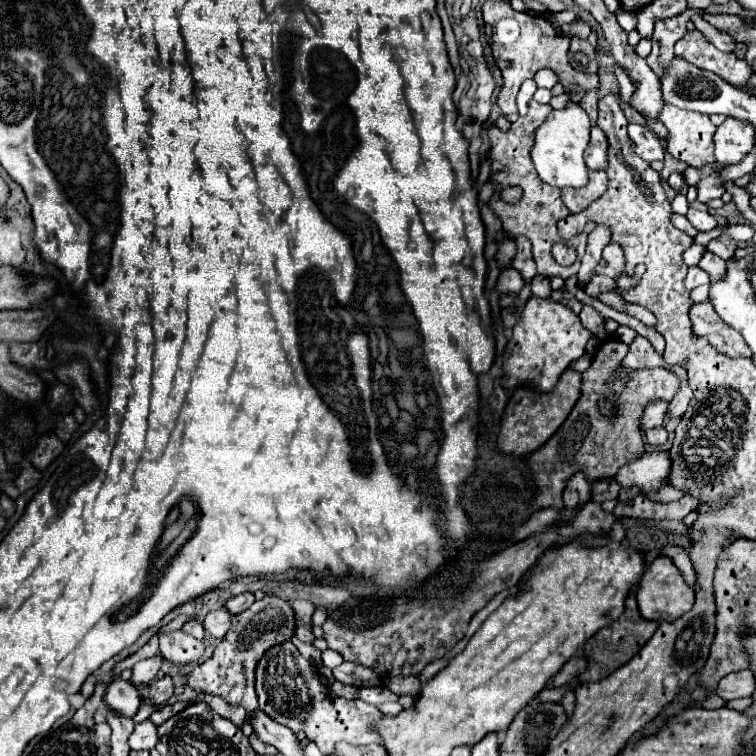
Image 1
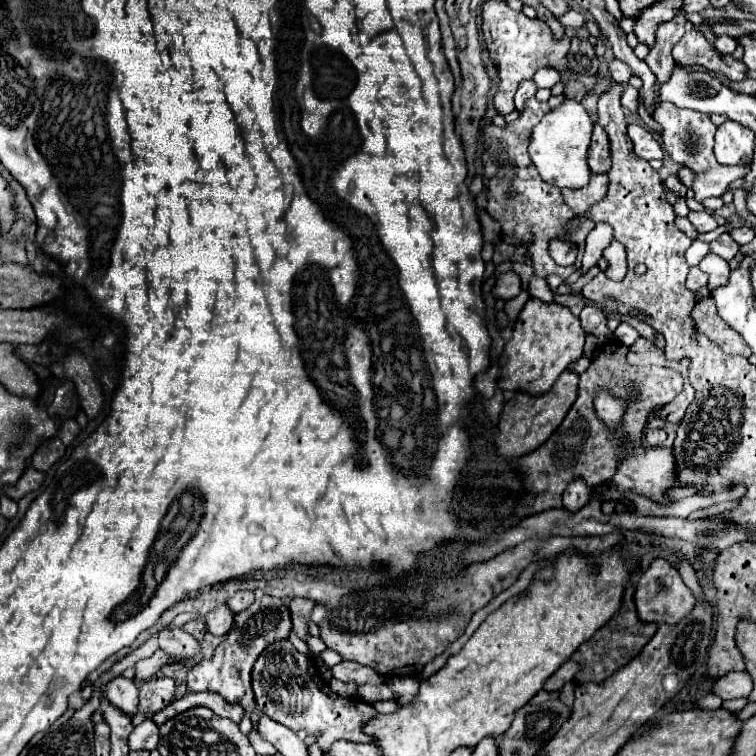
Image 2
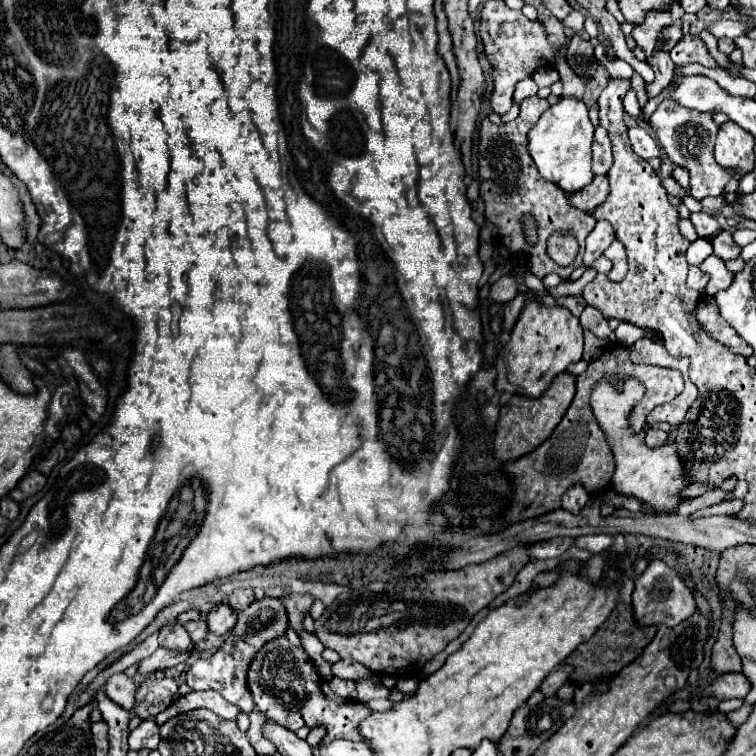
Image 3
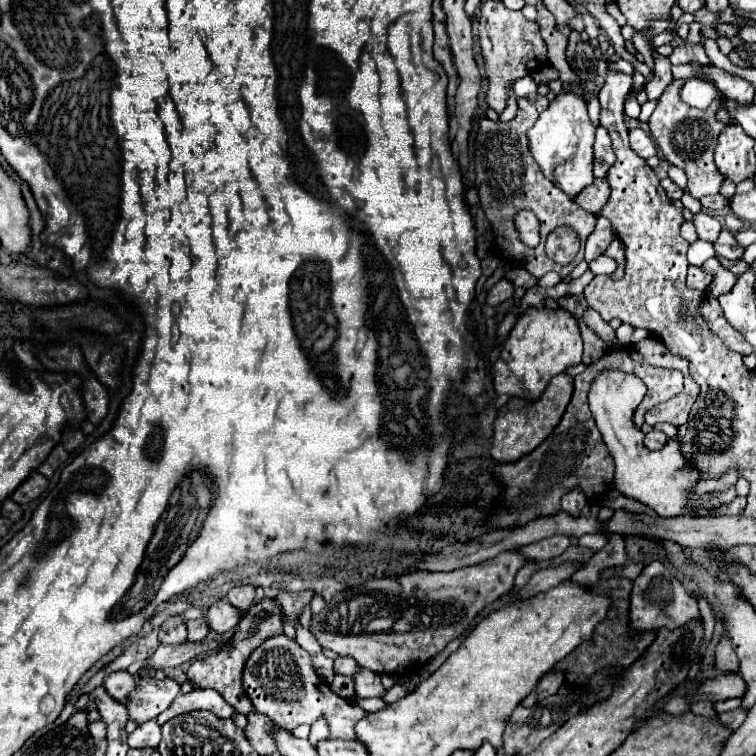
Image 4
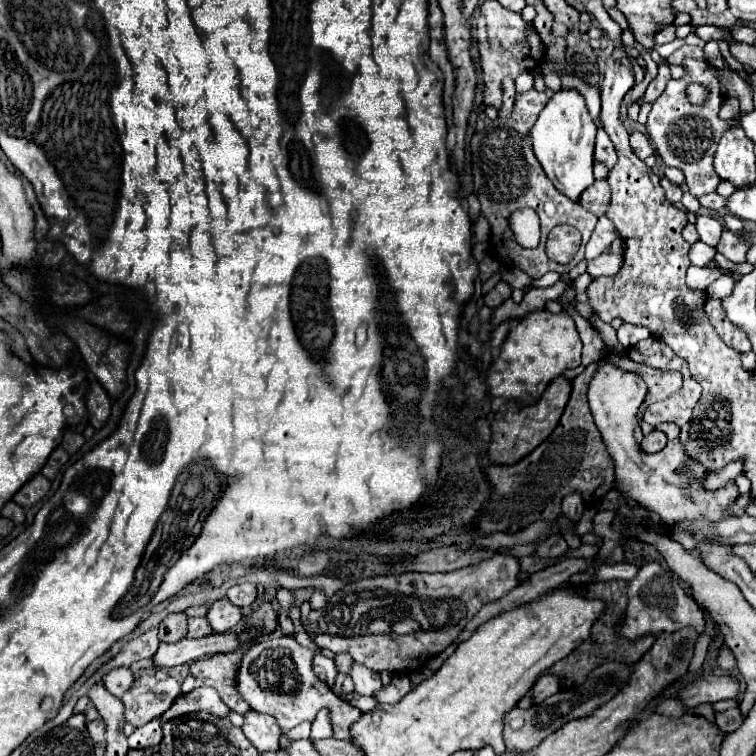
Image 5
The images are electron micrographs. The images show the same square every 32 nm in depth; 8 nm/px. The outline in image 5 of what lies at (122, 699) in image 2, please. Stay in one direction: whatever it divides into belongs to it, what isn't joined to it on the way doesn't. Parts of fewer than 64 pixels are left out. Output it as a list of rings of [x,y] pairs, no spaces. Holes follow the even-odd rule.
[[[118,668],[104,676],[106,690],[116,698],[122,698],[124,692],[128,692],[128,688],[132,688],[132,684],[134,684],[134,674],[128,668]]]

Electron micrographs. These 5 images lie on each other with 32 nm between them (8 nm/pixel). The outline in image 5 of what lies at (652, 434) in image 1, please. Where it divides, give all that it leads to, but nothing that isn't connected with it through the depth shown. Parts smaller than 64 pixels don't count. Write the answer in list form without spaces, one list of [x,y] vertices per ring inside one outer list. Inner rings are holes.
[[[654,430],[654,432],[646,434],[644,440],[642,440],[642,448],[644,448],[646,452],[658,452],[658,450],[662,450],[664,446],[666,446],[666,434],[660,432],[660,430]]]

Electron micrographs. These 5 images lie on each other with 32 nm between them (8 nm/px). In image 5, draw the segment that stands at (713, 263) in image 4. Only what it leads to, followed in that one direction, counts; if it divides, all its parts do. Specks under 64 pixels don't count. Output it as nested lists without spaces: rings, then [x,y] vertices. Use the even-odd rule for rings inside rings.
[[[720,274],[716,278],[716,282],[712,286],[708,286],[706,294],[716,296],[716,298],[724,298],[724,296],[728,296],[732,292],[732,288],[734,288],[734,278],[730,274]]]

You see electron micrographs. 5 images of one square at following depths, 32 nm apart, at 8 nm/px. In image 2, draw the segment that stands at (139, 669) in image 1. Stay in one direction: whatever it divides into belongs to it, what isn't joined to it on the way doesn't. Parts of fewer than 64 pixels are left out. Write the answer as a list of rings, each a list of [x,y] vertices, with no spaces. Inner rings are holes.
[[[158,650],[154,656],[150,656],[150,658],[146,658],[146,660],[140,660],[140,662],[134,666],[134,670],[136,670],[134,680],[136,680],[136,682],[146,682],[146,680],[150,680],[150,678],[156,676],[156,672],[158,672],[164,664],[168,664],[168,662],[172,662],[172,660],[168,660],[168,656],[166,656],[162,650]]]

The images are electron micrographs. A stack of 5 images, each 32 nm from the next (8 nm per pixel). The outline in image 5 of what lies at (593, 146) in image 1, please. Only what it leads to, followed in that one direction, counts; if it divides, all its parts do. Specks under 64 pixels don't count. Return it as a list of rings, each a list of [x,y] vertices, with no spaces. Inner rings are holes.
[[[598,128],[596,148],[594,148],[594,178],[606,178],[608,170],[616,164],[616,152],[604,128]]]

